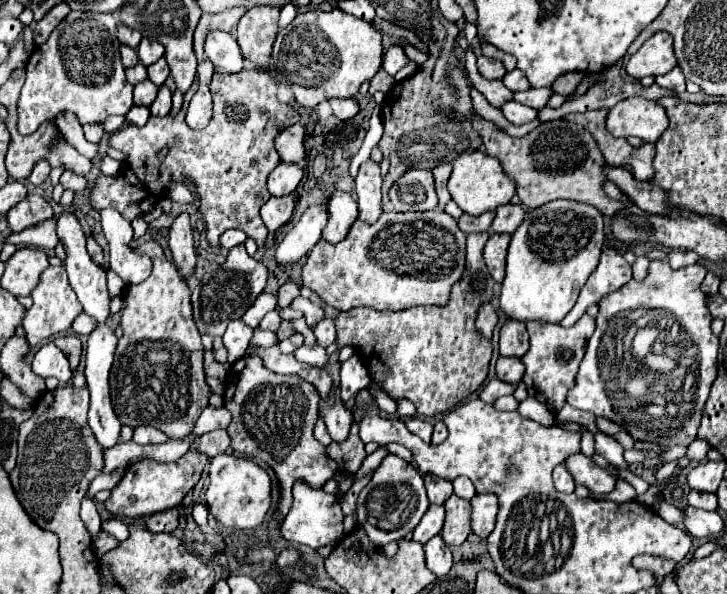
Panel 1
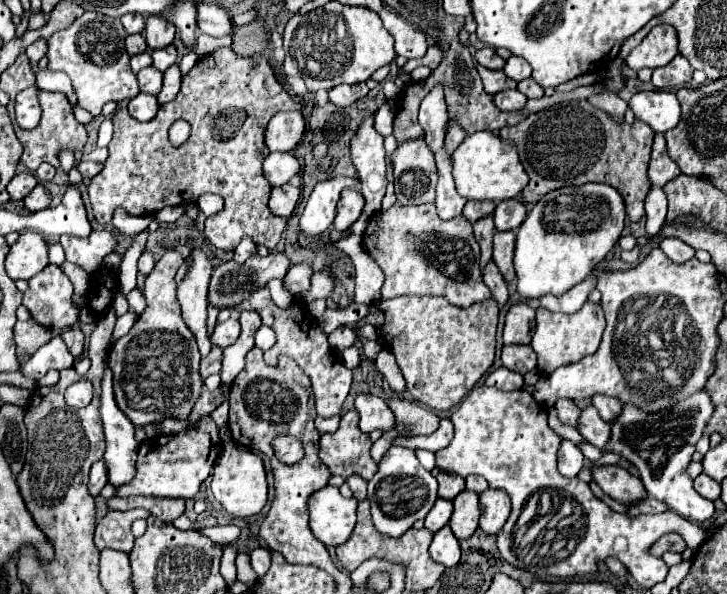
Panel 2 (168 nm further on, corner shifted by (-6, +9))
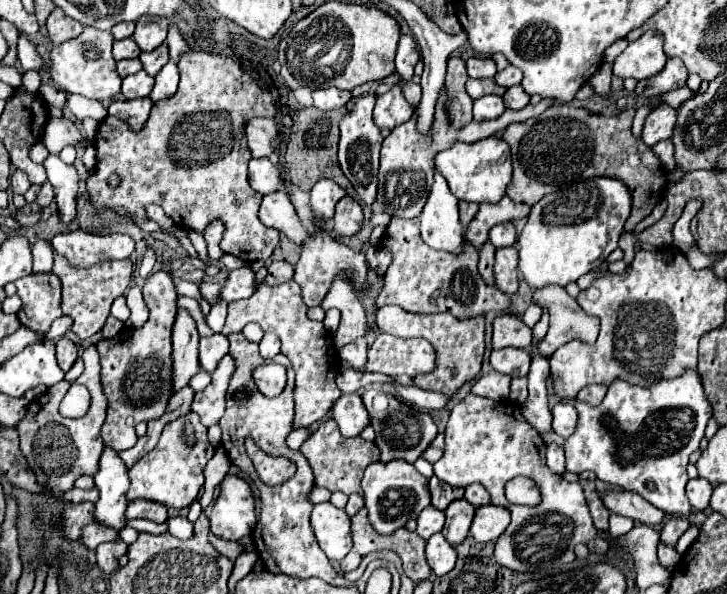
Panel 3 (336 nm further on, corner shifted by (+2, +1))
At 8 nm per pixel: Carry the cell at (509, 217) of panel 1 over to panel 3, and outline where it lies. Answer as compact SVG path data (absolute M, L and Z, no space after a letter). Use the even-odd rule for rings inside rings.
M511 221L507 223L499 223L489 231L489 243L495 247L505 247L505 245L513 245L517 239L517 231L515 225Z

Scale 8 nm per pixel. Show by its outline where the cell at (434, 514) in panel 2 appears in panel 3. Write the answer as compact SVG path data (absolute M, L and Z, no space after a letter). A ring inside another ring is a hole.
M431 505L425 507L425 511L421 511L421 515L417 517L417 533L423 539L429 539L433 533L441 531L445 525L445 513L439 509L433 509Z

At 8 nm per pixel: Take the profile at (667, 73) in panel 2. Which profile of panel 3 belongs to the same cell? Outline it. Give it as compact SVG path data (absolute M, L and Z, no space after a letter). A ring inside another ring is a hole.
M667 59L667 65L663 67L663 71L649 79L639 81L635 91L637 91L637 95L643 95L643 97L657 97L667 91L685 87L687 75L689 73L685 71L685 65L681 63L681 59Z

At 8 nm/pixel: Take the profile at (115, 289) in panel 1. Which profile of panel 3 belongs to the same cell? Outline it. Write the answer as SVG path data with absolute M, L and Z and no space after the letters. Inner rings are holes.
M109 317L109 319L107 319L107 323L105 323L105 327L101 329L103 339L111 339L111 337L115 337L115 335L119 333L119 329L121 329L121 327L123 327L123 323L121 323L119 319Z

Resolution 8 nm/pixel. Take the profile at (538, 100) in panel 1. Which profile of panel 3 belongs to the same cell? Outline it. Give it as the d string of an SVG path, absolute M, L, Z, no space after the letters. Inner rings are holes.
M521 85L509 87L507 93L503 95L503 99L505 99L505 105L509 109L523 109L529 103L529 95L525 93L525 89Z

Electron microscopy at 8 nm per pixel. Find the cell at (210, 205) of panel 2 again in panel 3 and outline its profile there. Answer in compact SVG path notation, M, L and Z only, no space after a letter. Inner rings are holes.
M213 219L205 229L203 229L203 237L205 237L205 243L207 243L207 251L209 251L209 257L211 259L219 259L221 257L221 249L219 249L219 241L223 237L223 231L225 231L225 225L221 219Z

